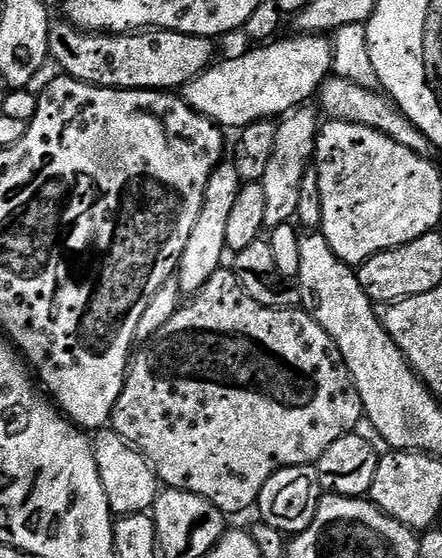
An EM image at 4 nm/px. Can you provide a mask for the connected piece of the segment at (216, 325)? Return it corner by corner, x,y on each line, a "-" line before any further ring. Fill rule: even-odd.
232,269
216,271
214,277
206,281
204,288
196,292
194,301
185,302
174,313
174,317
170,317
170,321
166,321
166,325
162,325
162,329
158,329
158,333
154,333
154,337
141,347
144,348
141,351
139,348
131,360
122,397
118,397
112,414
111,430
118,432
127,443
147,457
148,464
156,470
156,477
165,488
198,493
198,497
206,497
206,501
220,508
228,517
239,511
248,511
251,507
253,510
260,502
260,494
266,481
270,481
270,477
274,477
274,473
278,473
283,467
307,467
319,463
322,453
326,453
326,449
330,449
330,445
334,445
338,437
353,434
359,419
365,416
352,374
348,372
344,358
330,333
326,333
322,325
318,325
311,313
300,307
267,307
254,301
254,297
246,293
240,278

